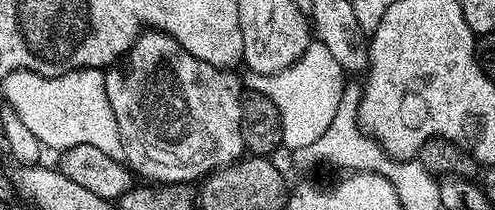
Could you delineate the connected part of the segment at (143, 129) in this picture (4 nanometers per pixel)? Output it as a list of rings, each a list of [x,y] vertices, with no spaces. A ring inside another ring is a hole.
[[[143,31],[138,34],[138,38],[130,45],[130,50],[123,54],[120,60],[109,66],[105,70],[106,74],[106,94],[108,103],[112,107],[112,115],[116,115],[116,127],[120,131],[120,143],[122,144],[122,157],[125,164],[129,166],[135,174],[147,177],[150,183],[165,183],[177,185],[179,183],[197,182],[205,178],[216,169],[221,169],[223,165],[232,165],[243,156],[242,128],[240,127],[240,111],[242,110],[242,98],[244,96],[244,85],[237,77],[237,72],[212,67],[212,63],[204,63],[204,59],[196,59],[196,55],[188,55],[176,39],[172,39],[168,34],[161,31]]]

